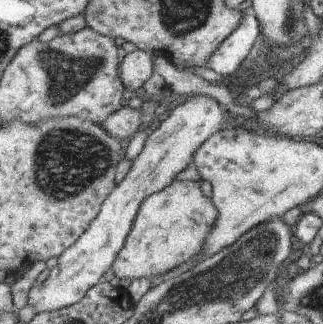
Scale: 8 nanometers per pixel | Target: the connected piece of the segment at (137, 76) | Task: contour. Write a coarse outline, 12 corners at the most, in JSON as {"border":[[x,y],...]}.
{"border":[[138,49],[122,60],[124,85],[144,89],[161,54]]}

